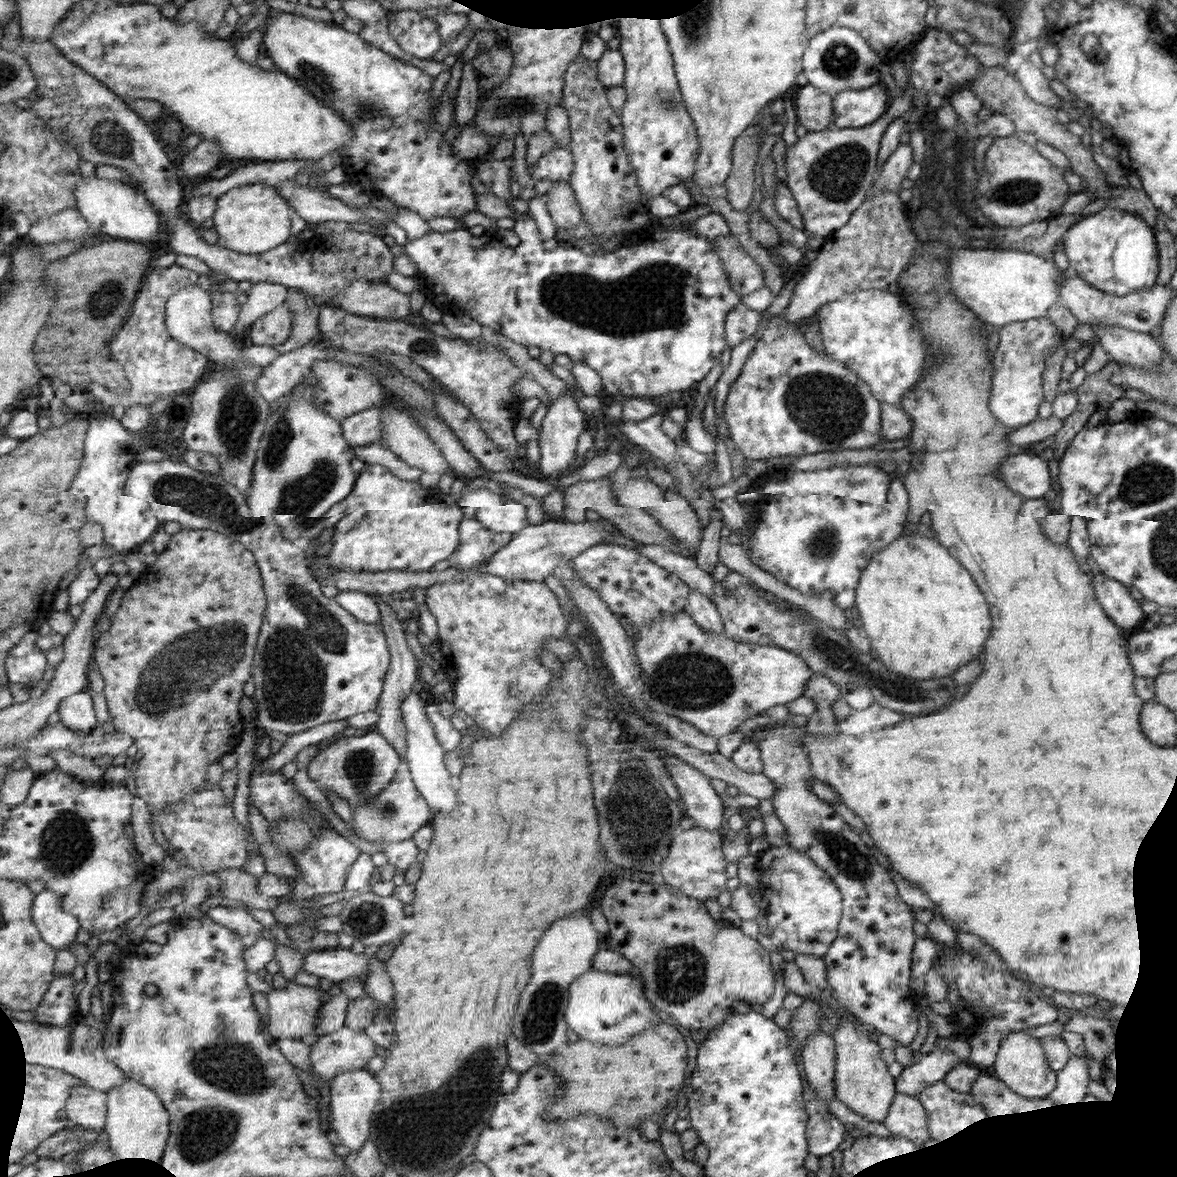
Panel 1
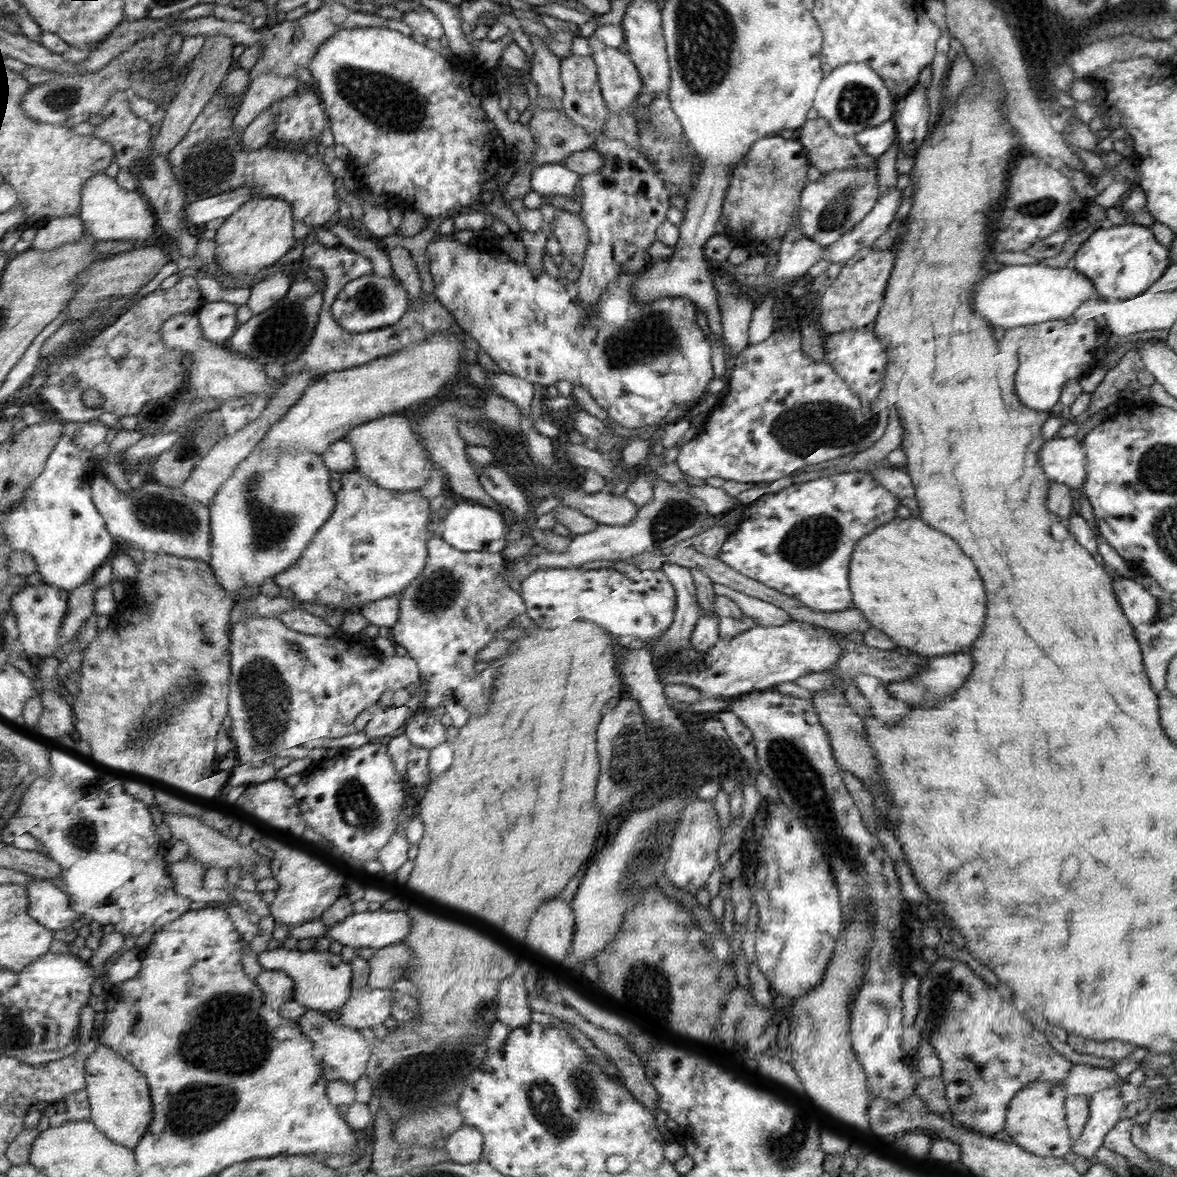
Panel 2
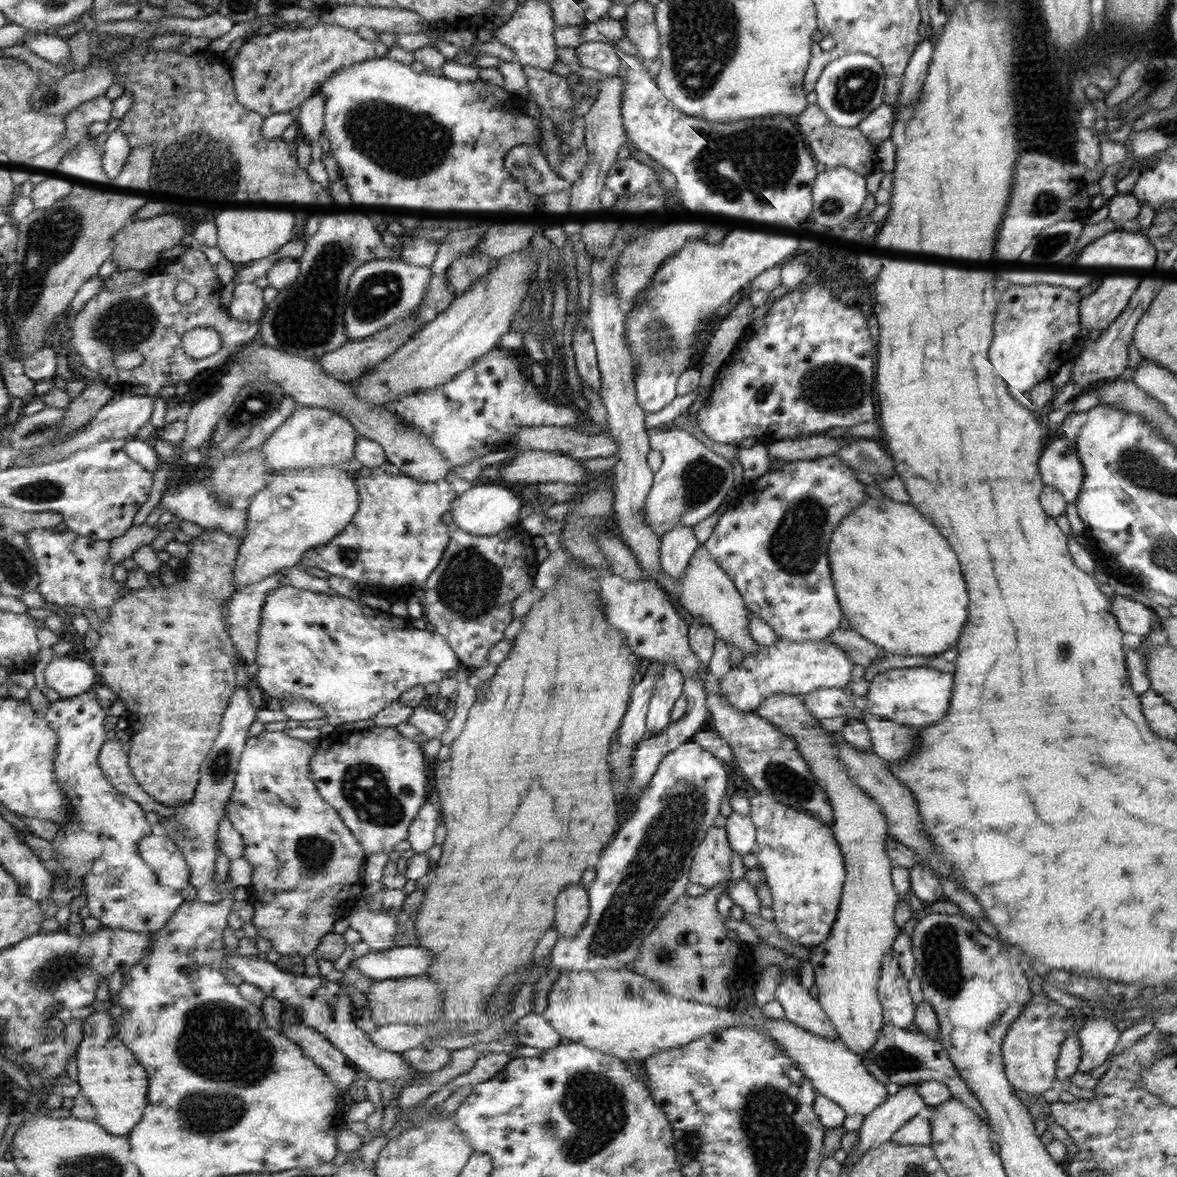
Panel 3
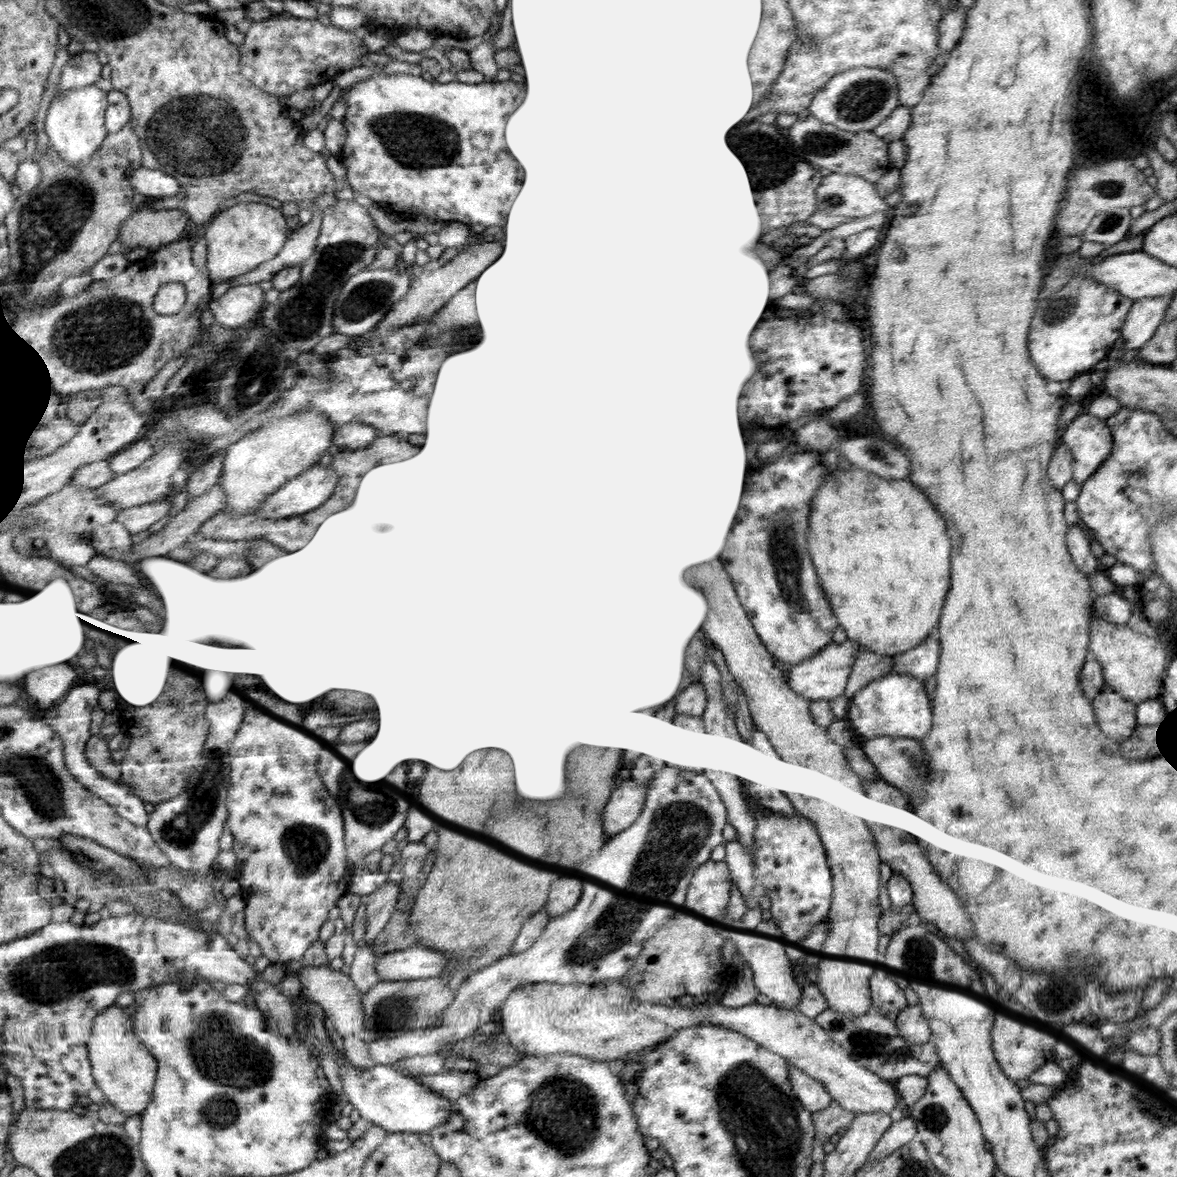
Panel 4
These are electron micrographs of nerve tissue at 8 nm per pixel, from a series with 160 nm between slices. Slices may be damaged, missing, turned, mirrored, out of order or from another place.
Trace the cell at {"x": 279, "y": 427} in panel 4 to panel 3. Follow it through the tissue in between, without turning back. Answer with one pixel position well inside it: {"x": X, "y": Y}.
{"x": 318, "y": 437}

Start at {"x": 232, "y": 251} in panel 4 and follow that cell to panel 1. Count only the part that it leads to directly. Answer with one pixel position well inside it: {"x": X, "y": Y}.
{"x": 251, "y": 220}

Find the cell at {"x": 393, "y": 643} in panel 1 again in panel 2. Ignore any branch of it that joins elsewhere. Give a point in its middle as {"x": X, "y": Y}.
{"x": 391, "y": 718}

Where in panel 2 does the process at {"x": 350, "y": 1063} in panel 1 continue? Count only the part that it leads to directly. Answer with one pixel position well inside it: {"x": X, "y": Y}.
{"x": 367, "y": 1008}

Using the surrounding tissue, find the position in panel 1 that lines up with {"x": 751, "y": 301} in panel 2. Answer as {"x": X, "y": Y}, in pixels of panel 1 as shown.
{"x": 755, "y": 265}

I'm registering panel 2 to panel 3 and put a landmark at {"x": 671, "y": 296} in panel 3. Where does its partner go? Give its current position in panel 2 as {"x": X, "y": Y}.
{"x": 651, "y": 341}

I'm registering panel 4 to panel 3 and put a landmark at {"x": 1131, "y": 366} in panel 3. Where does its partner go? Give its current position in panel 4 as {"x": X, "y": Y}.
{"x": 1174, "y": 364}

